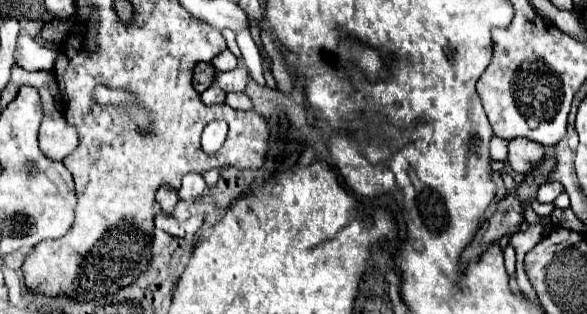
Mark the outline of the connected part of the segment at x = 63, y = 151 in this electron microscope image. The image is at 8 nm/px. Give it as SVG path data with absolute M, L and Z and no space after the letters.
M61 113L45 115L39 129L39 147L45 157L63 161L77 147L77 131L67 123Z

